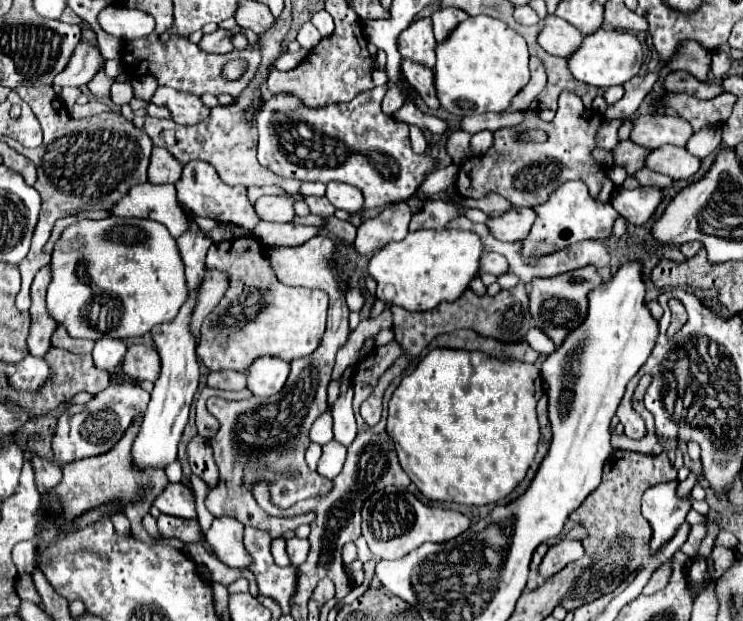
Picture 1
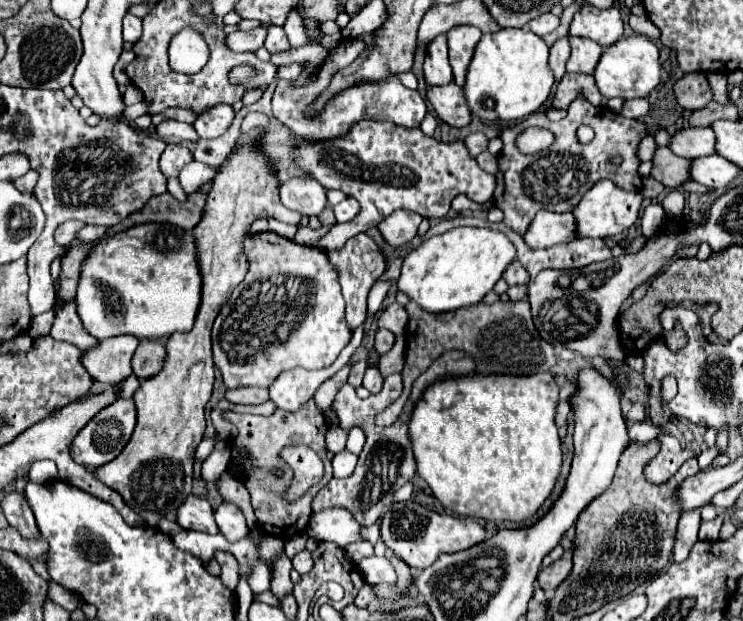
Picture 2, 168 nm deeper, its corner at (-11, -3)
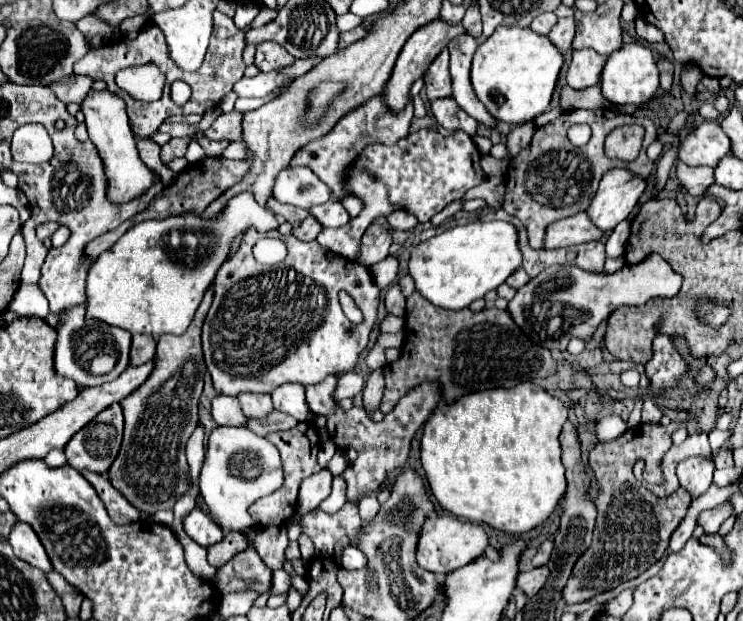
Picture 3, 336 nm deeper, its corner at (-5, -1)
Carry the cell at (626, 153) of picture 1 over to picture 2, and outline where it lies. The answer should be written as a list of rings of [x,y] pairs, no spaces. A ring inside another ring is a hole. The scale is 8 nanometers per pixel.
[[[657,147],[653,155],[651,177],[665,187],[679,187],[683,181],[689,181],[689,163],[689,159],[673,155],[667,147]]]

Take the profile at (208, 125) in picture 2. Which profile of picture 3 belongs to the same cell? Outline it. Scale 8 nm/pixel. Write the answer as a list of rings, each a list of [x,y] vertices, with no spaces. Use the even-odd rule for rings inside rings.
[[[231,111],[223,113],[215,119],[215,123],[203,133],[209,139],[227,139],[227,141],[241,141],[241,123],[243,123],[243,113]]]

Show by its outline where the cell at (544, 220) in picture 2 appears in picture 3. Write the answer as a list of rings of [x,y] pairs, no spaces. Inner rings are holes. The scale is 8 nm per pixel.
[[[577,213],[569,219],[561,219],[547,227],[545,235],[545,249],[557,249],[557,247],[569,247],[579,245],[585,241],[601,239],[605,233],[599,231],[599,227],[593,225],[587,213]]]

